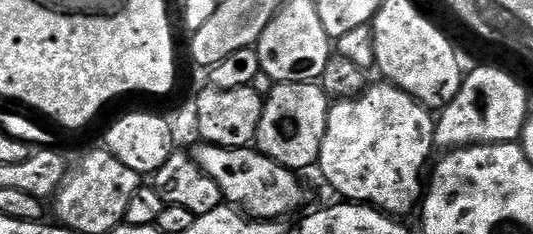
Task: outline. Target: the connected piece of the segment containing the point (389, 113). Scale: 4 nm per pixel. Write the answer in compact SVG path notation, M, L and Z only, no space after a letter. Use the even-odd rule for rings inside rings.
M388 82L370 83L365 91L350 100L336 101L329 109L327 130L323 134L323 146L319 169L321 176L338 192L340 199L355 204L367 204L394 218L405 218L423 199L421 171L430 163L429 155L435 152L433 130L435 116L425 105L419 104L411 94Z

